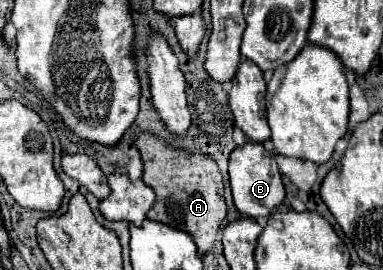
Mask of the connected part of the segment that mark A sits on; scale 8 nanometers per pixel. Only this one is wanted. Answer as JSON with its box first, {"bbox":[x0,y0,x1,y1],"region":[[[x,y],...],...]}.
{"bbox":[136,132,226,254],"region":[[[142,132],[136,138],[136,148],[144,162],[142,180],[156,192],[156,202],[148,212],[148,218],[192,234],[198,252],[204,254],[214,244],[220,222],[226,218],[224,186],[218,164],[204,152],[188,152],[168,146],[152,132]]]}

